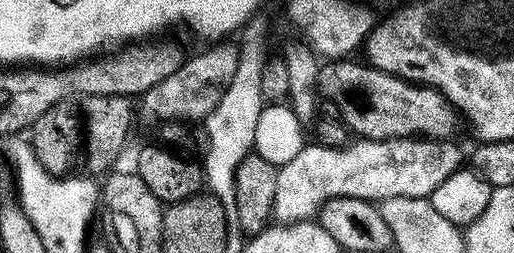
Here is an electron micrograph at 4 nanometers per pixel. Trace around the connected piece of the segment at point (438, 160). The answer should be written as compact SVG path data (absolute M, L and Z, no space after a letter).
M408 138L406 140L367 140L348 142L343 148L307 142L291 162L278 167L277 198L273 216L280 224L297 224L318 217L328 200L342 196L382 202L389 198L427 198L441 182L460 167L465 152L451 140Z

